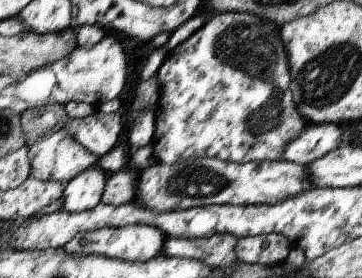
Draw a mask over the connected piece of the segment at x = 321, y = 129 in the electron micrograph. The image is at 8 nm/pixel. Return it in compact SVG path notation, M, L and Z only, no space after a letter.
M334 123L309 124L298 138L284 148L283 160L302 166L311 165L328 152L340 148L343 141L342 126Z

